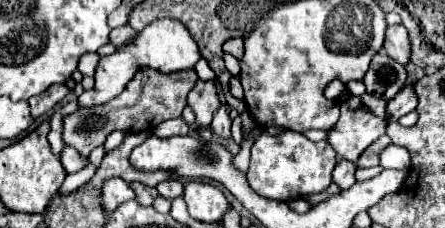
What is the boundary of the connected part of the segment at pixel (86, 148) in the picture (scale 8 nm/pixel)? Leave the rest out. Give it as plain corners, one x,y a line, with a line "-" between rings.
142,67
140,71
136,71
134,79
124,87
124,91
106,105
94,109
78,109
72,115
64,117
62,139
66,145
78,149
82,155
88,155
96,145
102,145
106,135
114,129
122,129
124,133
154,131
156,125
160,125
162,121
180,117
186,105
186,95
196,81
198,75
194,69
162,75
160,71
150,71
150,67

